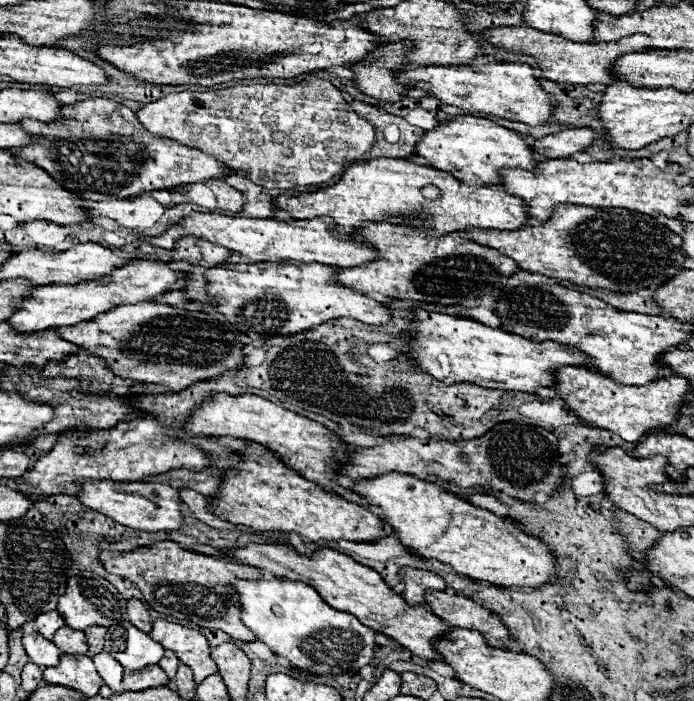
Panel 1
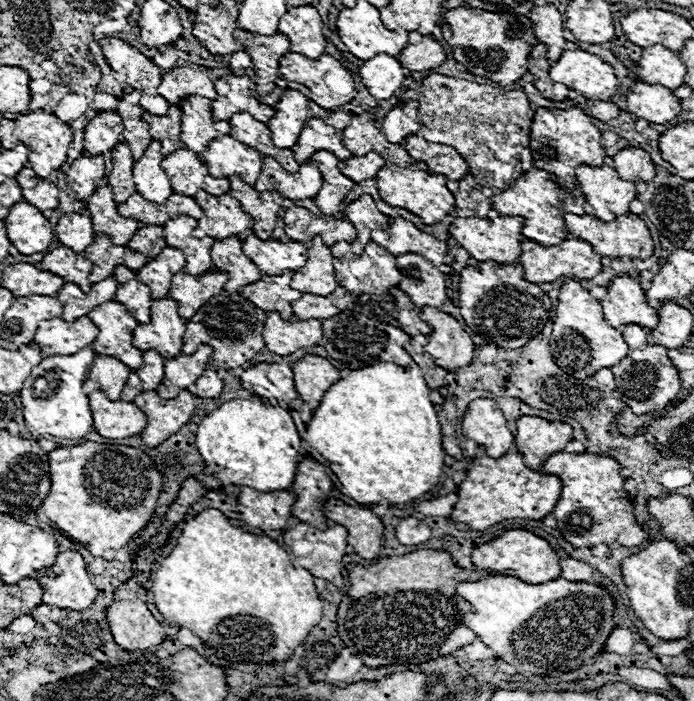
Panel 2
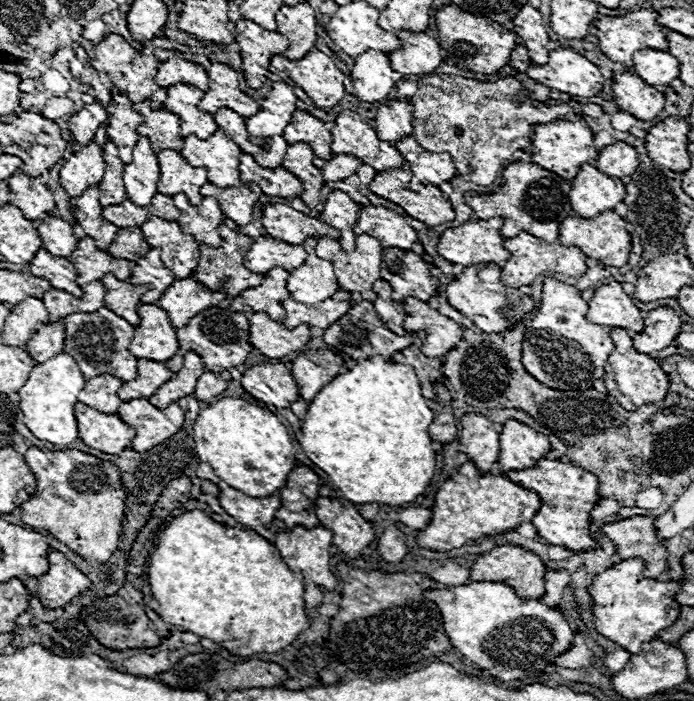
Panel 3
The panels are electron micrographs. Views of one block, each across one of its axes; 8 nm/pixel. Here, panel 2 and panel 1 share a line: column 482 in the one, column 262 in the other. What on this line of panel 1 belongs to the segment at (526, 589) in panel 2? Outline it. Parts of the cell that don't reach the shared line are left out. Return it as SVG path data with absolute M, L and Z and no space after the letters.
M232 580L238 592L242 622L256 640L268 644L276 656L312 674L350 674L370 664L376 642L374 630L360 624L356 616L330 608L318 592L292 580Z

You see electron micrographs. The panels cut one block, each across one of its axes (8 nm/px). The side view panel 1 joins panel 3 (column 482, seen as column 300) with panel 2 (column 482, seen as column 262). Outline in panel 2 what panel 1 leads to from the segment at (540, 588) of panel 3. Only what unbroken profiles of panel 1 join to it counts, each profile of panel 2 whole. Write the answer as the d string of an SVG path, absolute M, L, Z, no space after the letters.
M508 530L502 536L474 548L472 562L478 570L516 576L528 584L544 584L544 582L556 580L560 576L558 554L550 548L550 544L544 538L538 538L528 530Z

